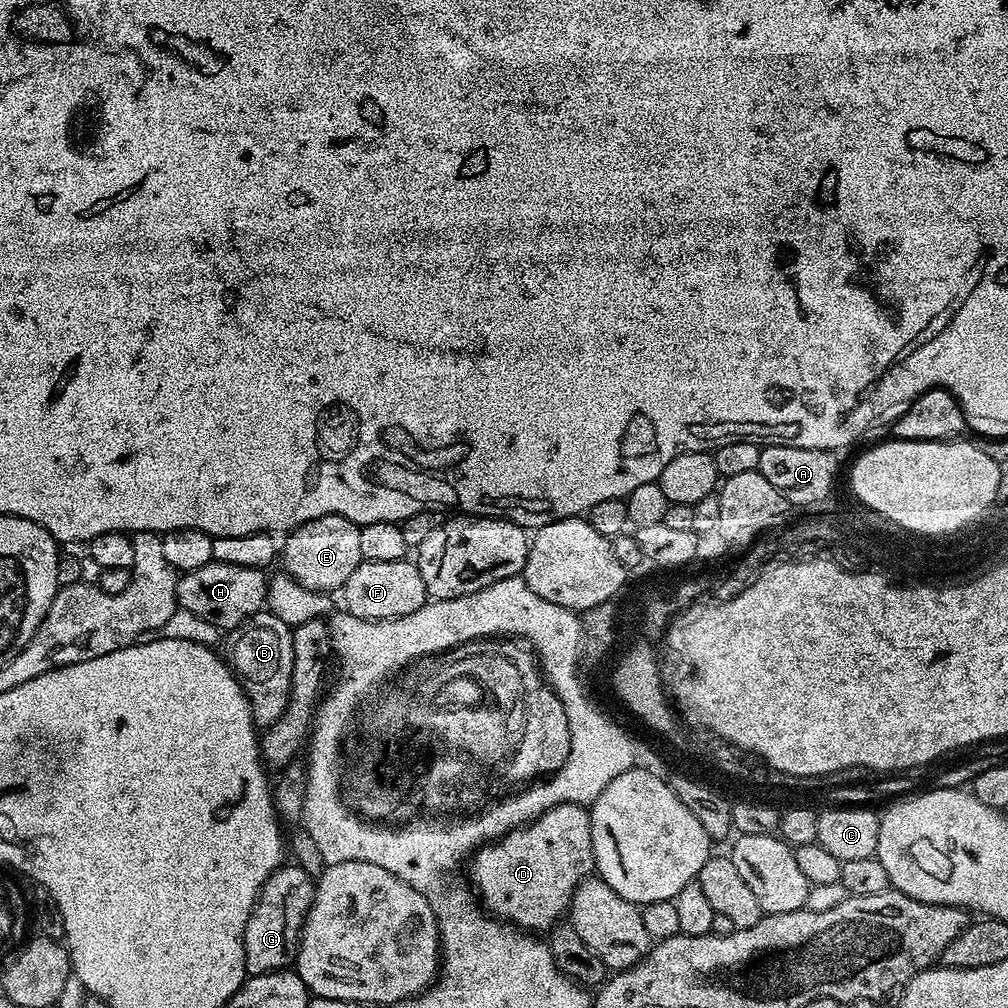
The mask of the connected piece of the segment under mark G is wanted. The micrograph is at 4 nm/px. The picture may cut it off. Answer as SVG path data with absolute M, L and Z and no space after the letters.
M295 862L281 863L280 867L274 870L274 874L266 878L244 931L248 976L279 972L295 961L300 931L315 893L316 880Z

